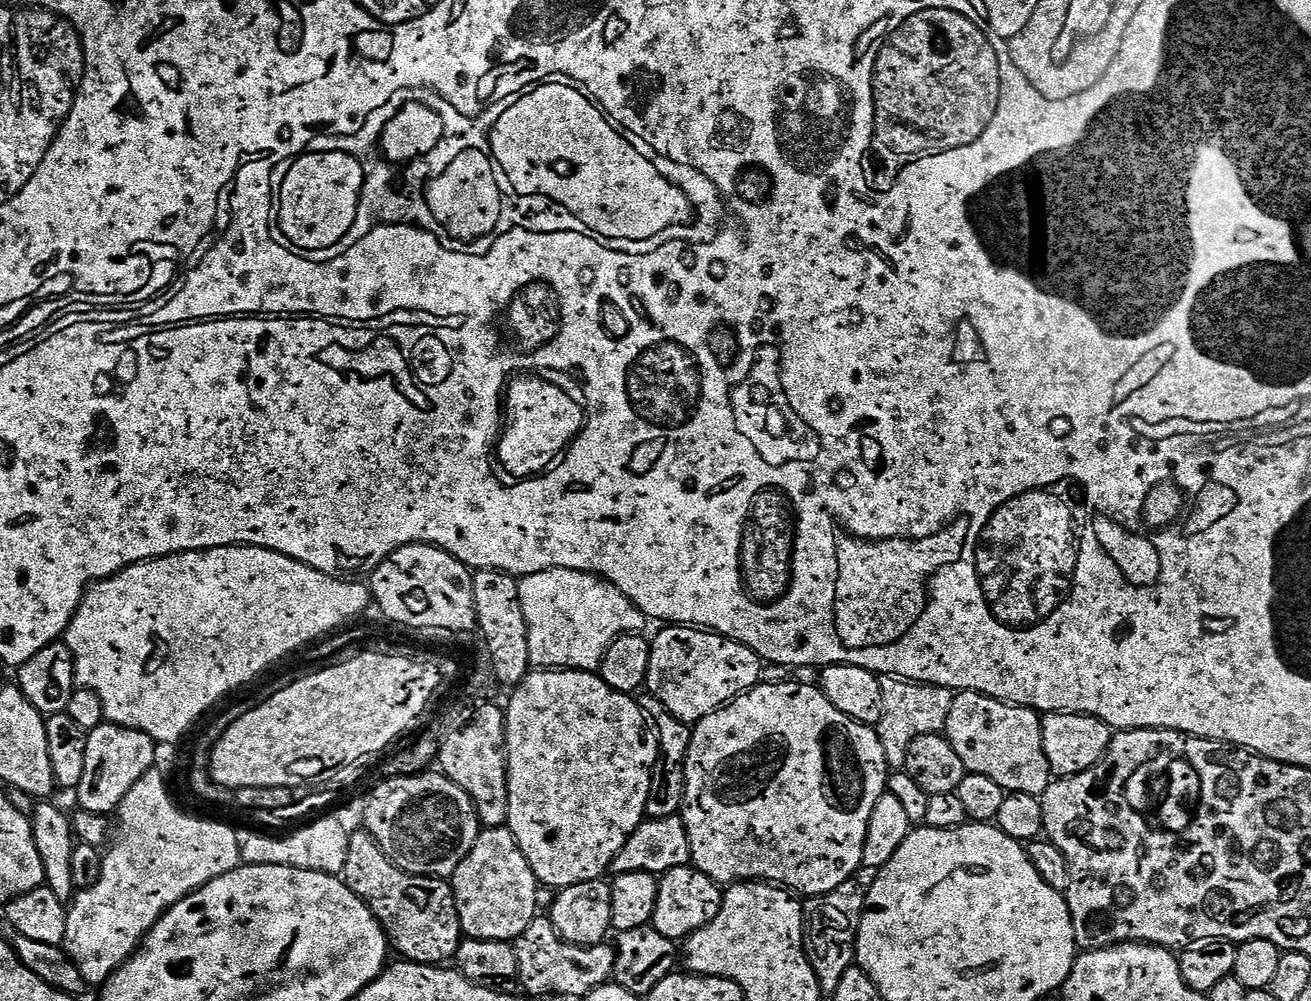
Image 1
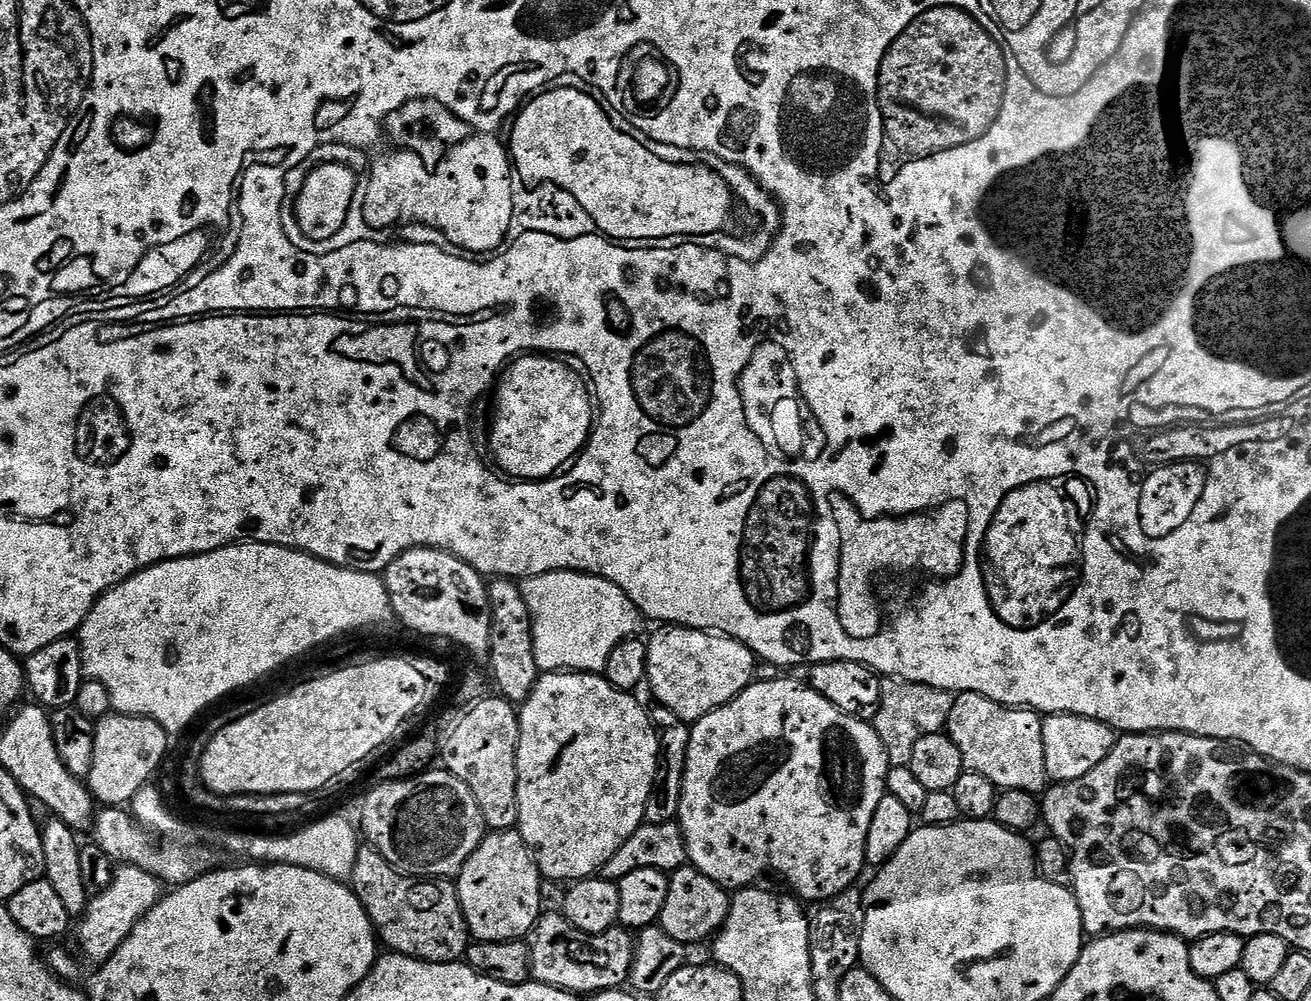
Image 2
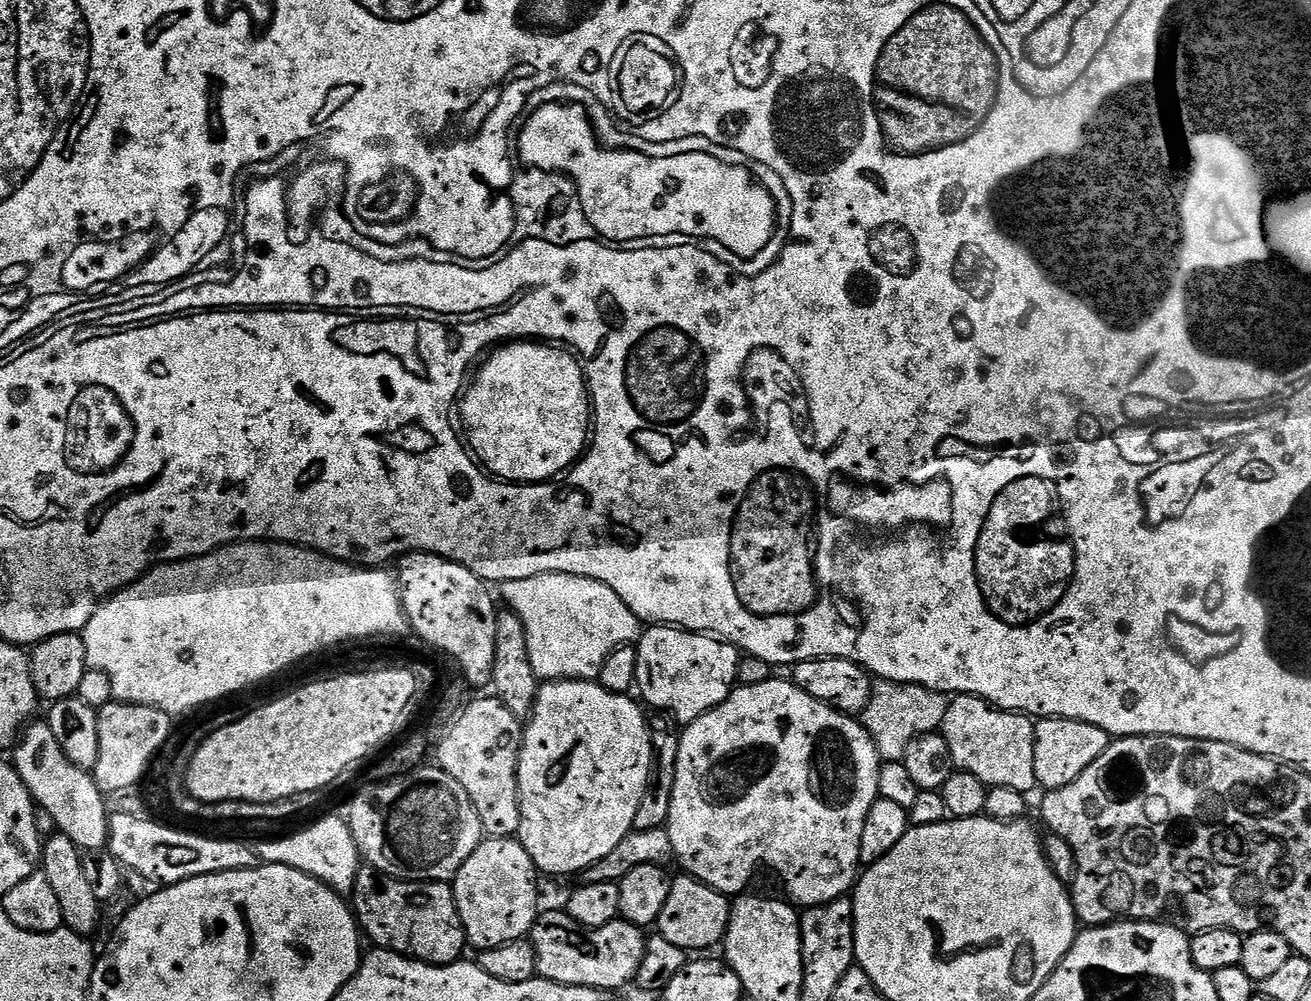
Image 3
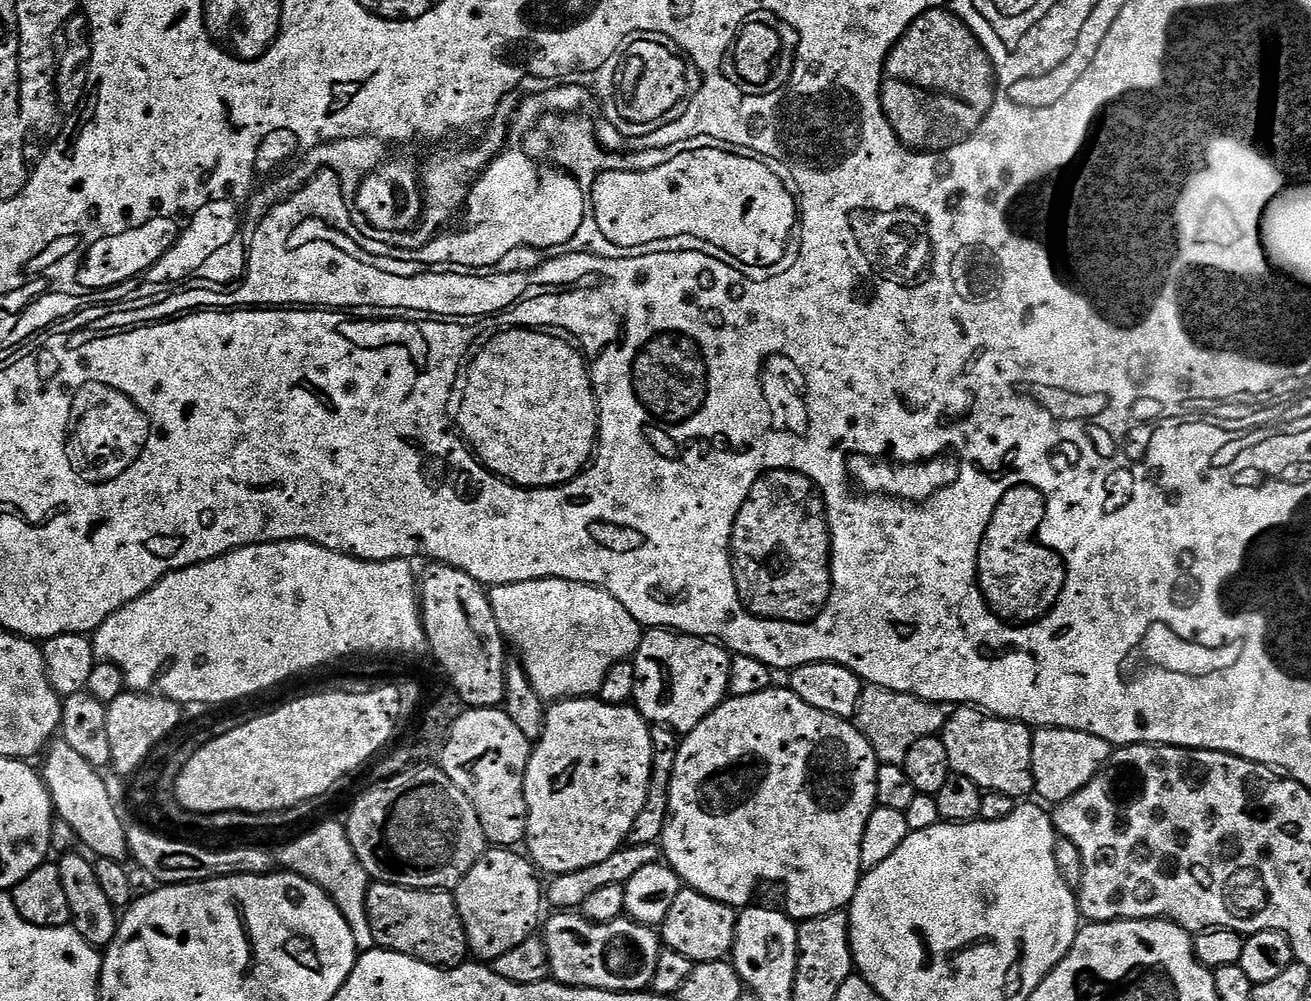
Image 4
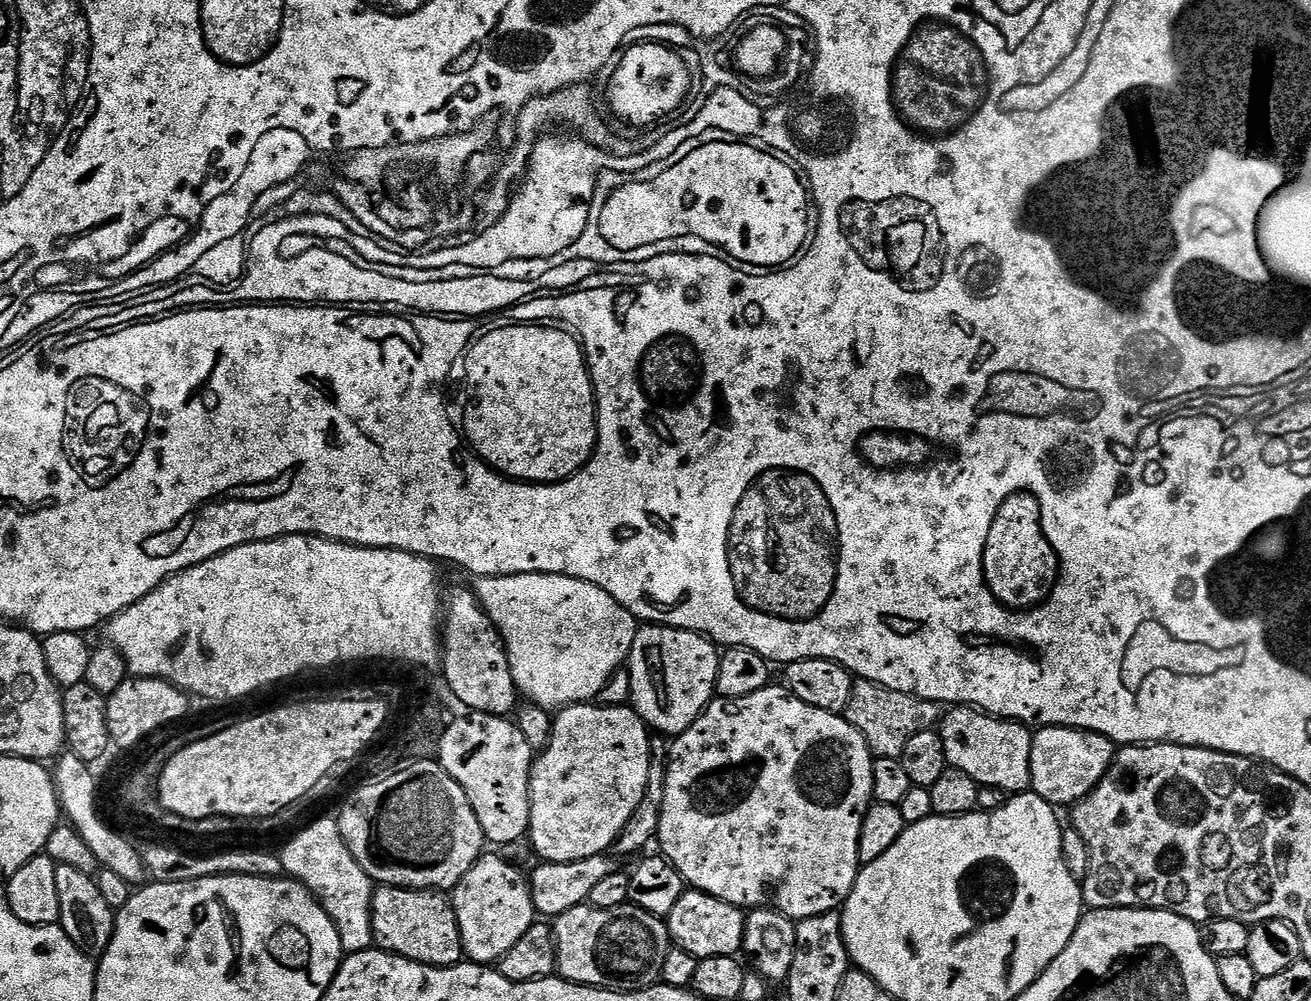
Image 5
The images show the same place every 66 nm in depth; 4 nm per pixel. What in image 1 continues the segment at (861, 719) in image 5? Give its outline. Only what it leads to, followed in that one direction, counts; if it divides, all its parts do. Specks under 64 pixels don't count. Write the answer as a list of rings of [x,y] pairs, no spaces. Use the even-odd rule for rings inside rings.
[[[899,678],[881,679],[880,685],[884,709],[875,730],[882,742],[889,769],[900,770],[906,762],[906,750],[910,750],[910,742],[914,742],[914,738],[943,733],[946,718],[950,718],[950,706],[954,706],[954,692],[950,688],[917,684]]]

